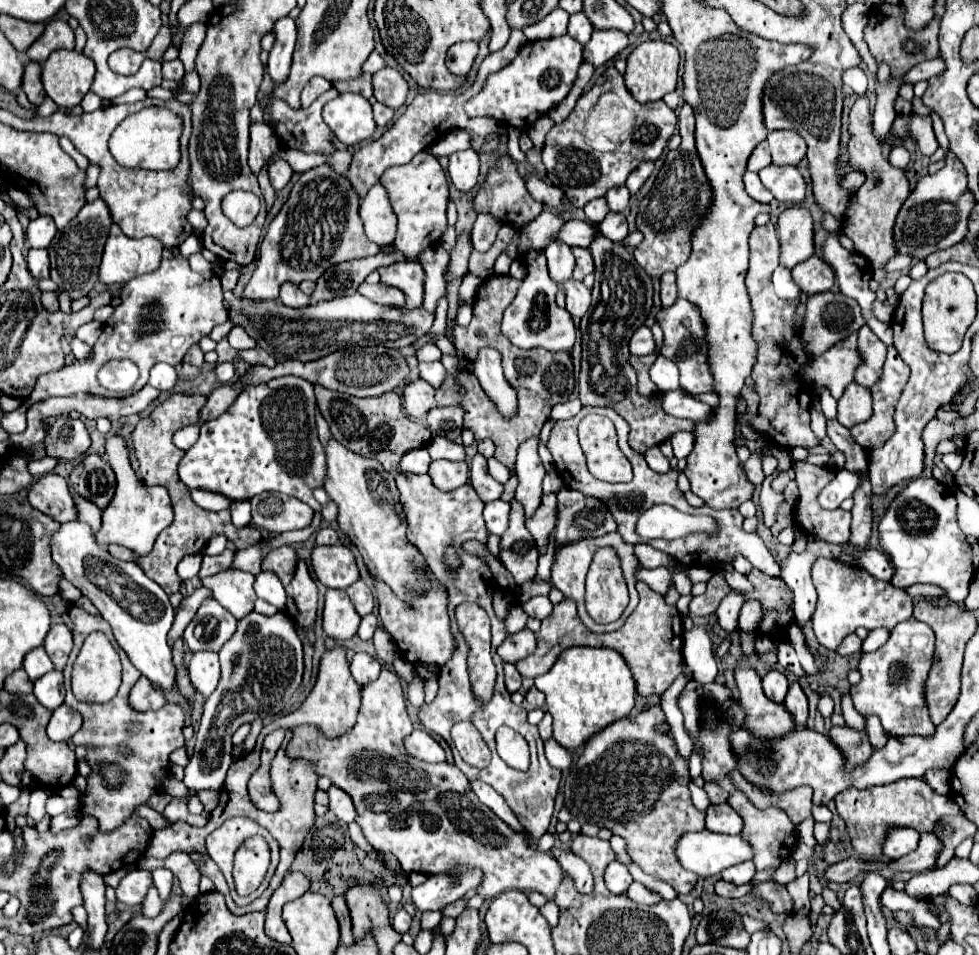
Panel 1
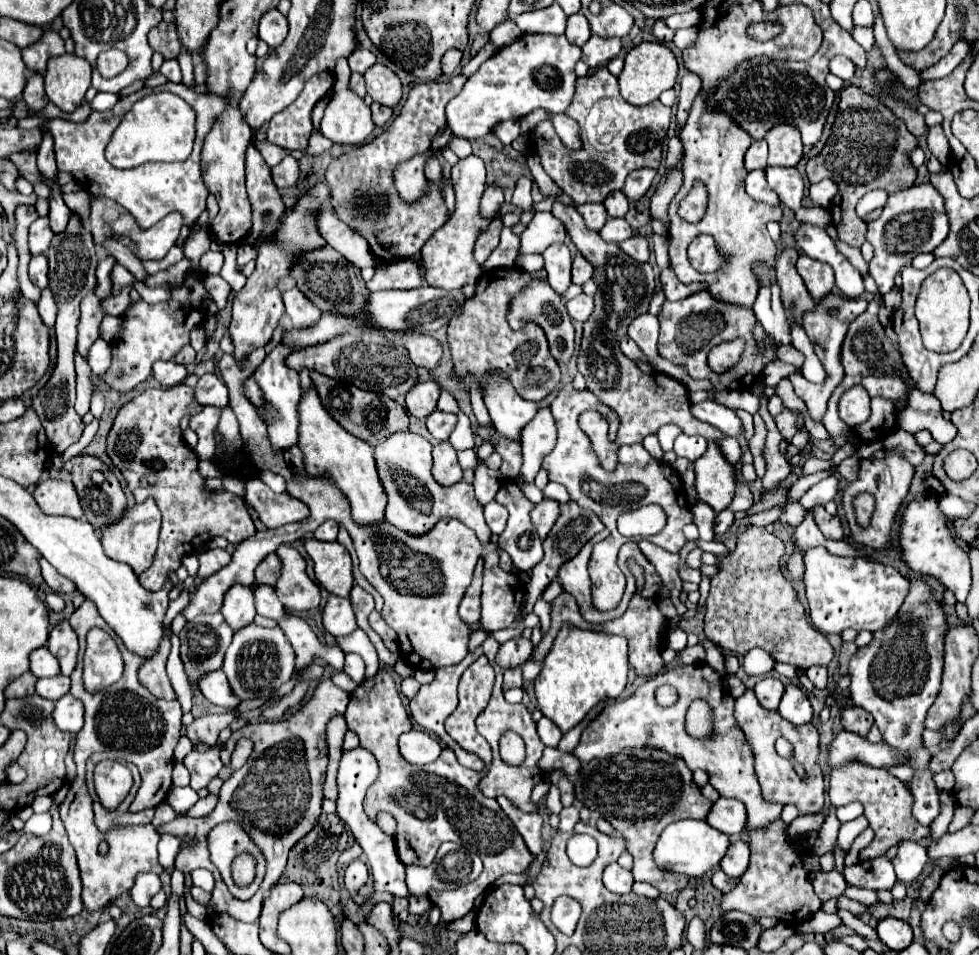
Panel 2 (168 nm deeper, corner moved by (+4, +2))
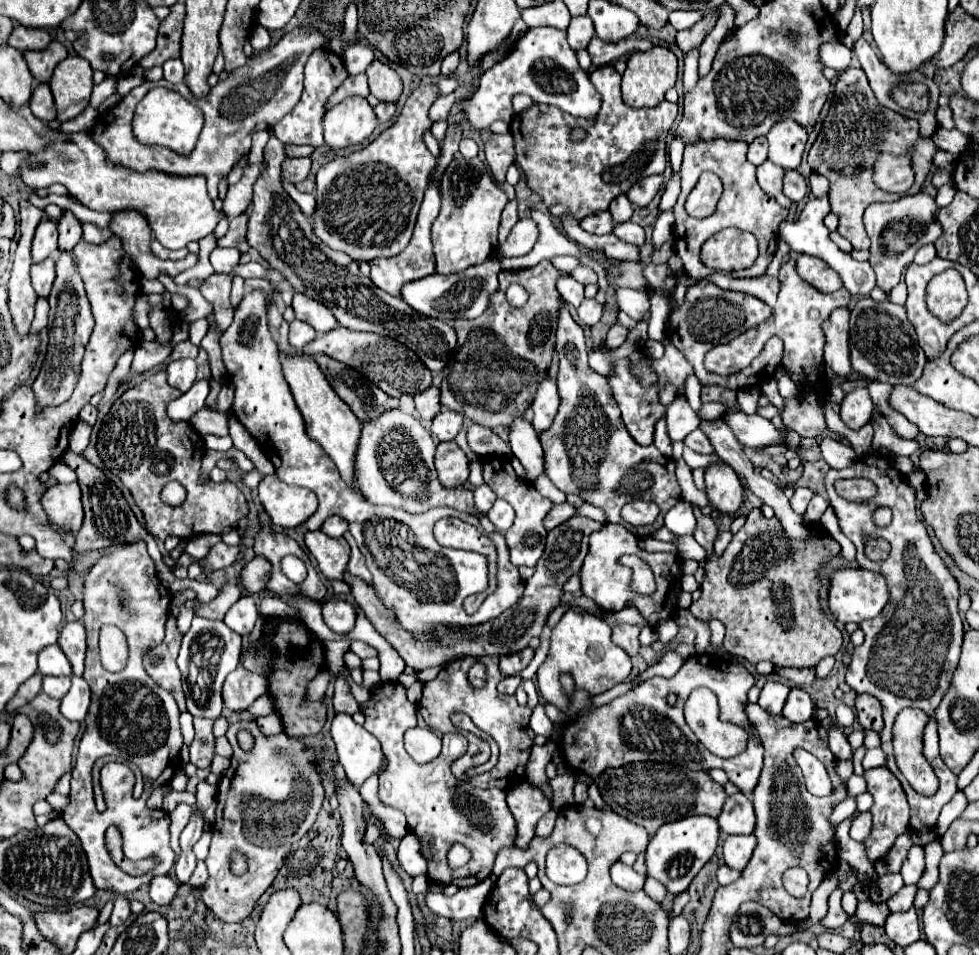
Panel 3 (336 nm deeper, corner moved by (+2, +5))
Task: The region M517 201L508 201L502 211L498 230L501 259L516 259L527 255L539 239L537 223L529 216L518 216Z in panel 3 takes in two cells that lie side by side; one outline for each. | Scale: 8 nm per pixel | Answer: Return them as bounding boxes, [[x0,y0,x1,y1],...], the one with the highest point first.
[[498,199,520,244],[498,216,539,259]]

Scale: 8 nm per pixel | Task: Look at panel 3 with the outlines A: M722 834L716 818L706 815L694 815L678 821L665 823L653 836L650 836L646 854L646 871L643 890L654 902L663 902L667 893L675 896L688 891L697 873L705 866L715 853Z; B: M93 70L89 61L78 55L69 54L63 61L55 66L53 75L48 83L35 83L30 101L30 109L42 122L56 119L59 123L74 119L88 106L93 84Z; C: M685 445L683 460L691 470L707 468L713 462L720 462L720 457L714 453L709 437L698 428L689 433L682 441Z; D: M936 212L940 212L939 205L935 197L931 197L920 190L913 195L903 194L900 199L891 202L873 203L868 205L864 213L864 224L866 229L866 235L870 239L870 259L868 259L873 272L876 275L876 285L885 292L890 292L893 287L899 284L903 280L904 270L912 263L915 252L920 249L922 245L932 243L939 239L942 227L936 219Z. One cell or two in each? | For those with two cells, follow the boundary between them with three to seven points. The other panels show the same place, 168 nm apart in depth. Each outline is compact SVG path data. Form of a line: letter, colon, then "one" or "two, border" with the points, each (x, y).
A: two, border (647, 877), (653, 877), (667, 892)
B: two, border (48, 83), (53, 97), (56, 118)
C: two, border (685, 448), (688, 447), (705, 455), (713, 453)
D: one

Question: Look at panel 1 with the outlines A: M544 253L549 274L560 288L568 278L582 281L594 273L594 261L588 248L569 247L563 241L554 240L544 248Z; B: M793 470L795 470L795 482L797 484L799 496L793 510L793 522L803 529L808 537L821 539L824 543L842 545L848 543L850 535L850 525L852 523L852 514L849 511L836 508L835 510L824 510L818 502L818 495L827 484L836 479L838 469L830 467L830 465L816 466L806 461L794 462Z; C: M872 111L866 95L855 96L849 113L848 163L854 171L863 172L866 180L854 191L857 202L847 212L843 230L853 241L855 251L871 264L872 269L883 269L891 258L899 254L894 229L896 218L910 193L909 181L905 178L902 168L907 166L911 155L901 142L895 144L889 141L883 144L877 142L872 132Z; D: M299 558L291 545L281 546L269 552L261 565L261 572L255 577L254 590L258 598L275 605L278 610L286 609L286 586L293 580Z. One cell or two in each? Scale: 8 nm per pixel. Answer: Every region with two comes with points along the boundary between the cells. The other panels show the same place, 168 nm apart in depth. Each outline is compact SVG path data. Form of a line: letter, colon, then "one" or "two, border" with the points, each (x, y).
A: two, border (572, 247), (571, 253), (575, 261), (571, 272), (572, 277)
B: one
C: two, border (893, 144), (887, 160), (893, 166), (898, 166), (901, 169)
D: two, border (262, 570), (268, 569), (273, 572), (285, 587)

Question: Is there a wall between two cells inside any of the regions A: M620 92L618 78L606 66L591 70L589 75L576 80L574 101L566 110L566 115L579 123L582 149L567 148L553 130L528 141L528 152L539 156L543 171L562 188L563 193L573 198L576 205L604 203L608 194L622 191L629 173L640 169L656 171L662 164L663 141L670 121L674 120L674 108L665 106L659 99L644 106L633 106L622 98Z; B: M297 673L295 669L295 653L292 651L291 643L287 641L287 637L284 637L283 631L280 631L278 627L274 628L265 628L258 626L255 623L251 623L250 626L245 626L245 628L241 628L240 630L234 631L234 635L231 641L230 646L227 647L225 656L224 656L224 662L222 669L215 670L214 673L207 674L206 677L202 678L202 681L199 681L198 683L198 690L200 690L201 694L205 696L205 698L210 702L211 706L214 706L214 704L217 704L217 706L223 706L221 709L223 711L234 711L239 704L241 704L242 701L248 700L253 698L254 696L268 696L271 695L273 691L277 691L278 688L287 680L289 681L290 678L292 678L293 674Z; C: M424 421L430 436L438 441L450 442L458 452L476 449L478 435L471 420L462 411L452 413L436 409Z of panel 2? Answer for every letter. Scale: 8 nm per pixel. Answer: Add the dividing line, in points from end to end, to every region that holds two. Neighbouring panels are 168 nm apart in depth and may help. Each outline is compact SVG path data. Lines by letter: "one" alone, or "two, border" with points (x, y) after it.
A: one
B: two, border (222, 669), (230, 688), (241, 701)
C: two, border (457, 413), (456, 423), (448, 435), (448, 441)

